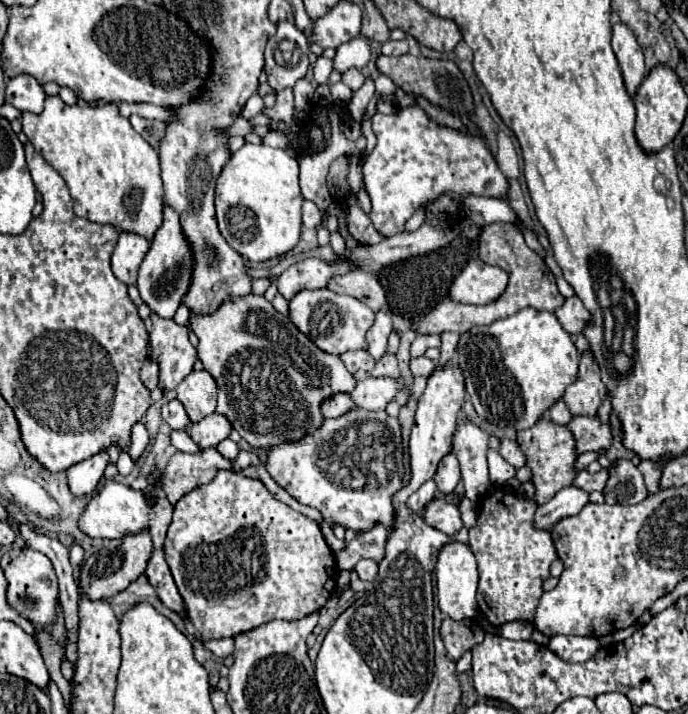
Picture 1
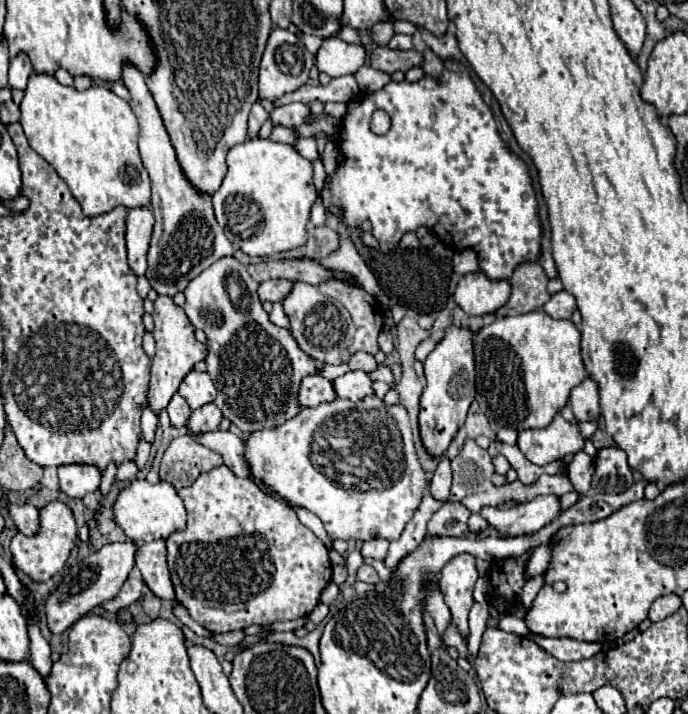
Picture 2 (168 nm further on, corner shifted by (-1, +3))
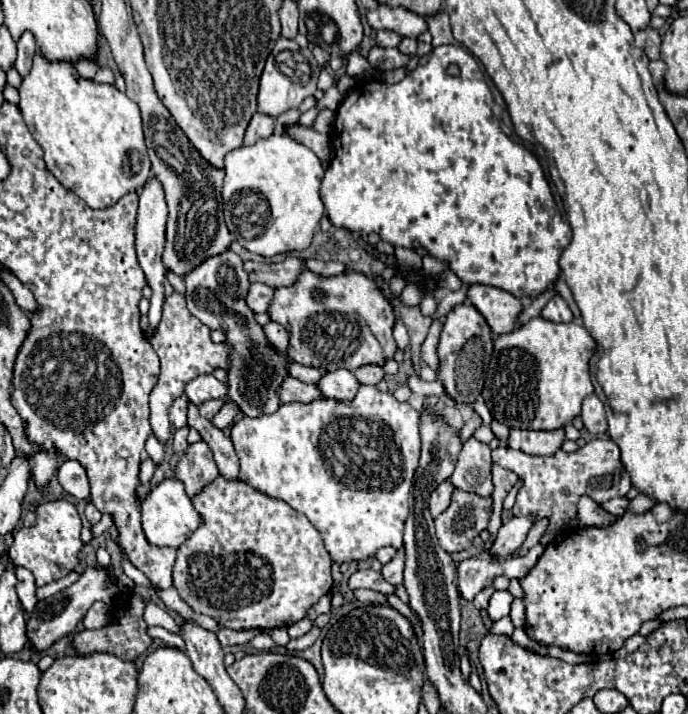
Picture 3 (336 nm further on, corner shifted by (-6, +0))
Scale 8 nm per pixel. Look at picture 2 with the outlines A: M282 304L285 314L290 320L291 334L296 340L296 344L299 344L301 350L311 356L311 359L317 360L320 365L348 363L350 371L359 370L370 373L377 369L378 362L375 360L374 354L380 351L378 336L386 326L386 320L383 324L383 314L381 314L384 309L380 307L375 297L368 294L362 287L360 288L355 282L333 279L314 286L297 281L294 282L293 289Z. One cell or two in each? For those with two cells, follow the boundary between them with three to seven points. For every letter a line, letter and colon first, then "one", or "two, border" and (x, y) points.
A: two, border (373, 355), (366, 351), (358, 350), (348, 360), (348, 363)

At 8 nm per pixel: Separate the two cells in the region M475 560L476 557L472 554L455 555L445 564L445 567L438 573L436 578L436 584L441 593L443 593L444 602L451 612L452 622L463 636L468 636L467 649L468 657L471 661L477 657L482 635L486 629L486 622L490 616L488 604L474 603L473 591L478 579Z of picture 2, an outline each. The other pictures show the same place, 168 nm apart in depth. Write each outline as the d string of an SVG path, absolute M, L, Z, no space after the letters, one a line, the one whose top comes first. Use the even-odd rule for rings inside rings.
M472 554L455 555L436 578L436 584L451 612L452 622L463 636L470 634L468 617L474 604L473 591L478 579L475 560Z
M474 603L470 608L468 625L470 634L468 634L467 649L469 660L473 661L477 657L483 632L486 629L486 622L490 616L488 604L481 605Z

